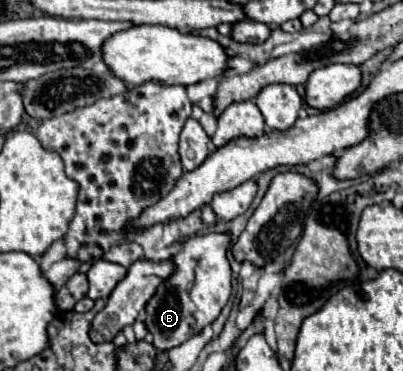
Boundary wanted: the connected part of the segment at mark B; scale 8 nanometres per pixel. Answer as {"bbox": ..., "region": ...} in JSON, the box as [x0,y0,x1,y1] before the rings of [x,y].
{"bbox":[145,234,231,350],"region":[[[201,234],[183,240],[183,248],[171,256],[175,272],[163,280],[145,306],[145,326],[157,350],[169,350],[211,324],[231,296],[231,268],[227,260],[227,234]]]}

